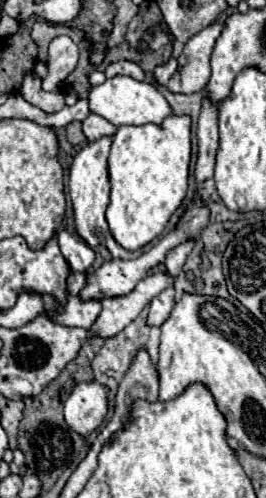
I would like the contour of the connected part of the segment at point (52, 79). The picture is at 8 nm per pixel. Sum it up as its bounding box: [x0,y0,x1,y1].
[43,36,77,92]

